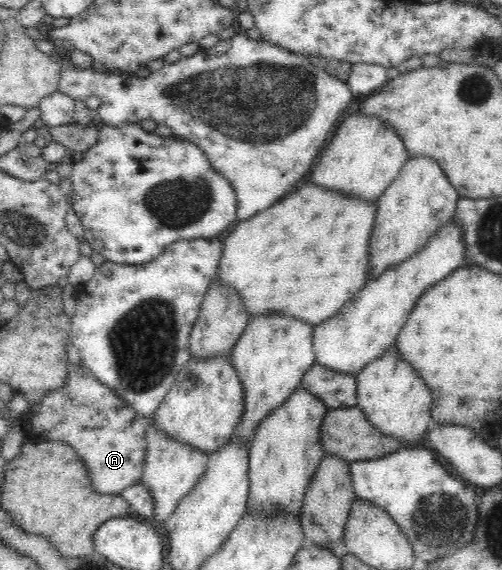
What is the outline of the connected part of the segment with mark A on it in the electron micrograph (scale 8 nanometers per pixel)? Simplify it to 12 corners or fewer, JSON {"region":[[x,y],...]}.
{"region":[[81,362],[19,420],[83,459],[99,495],[139,484],[150,419]]}

